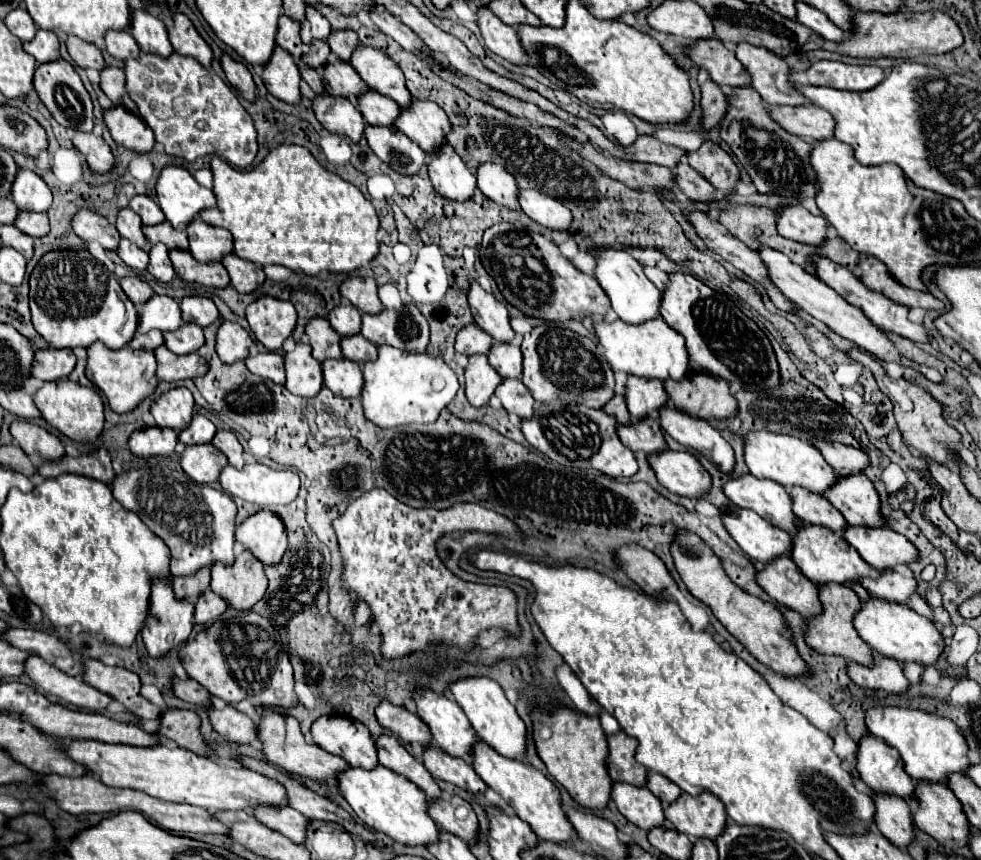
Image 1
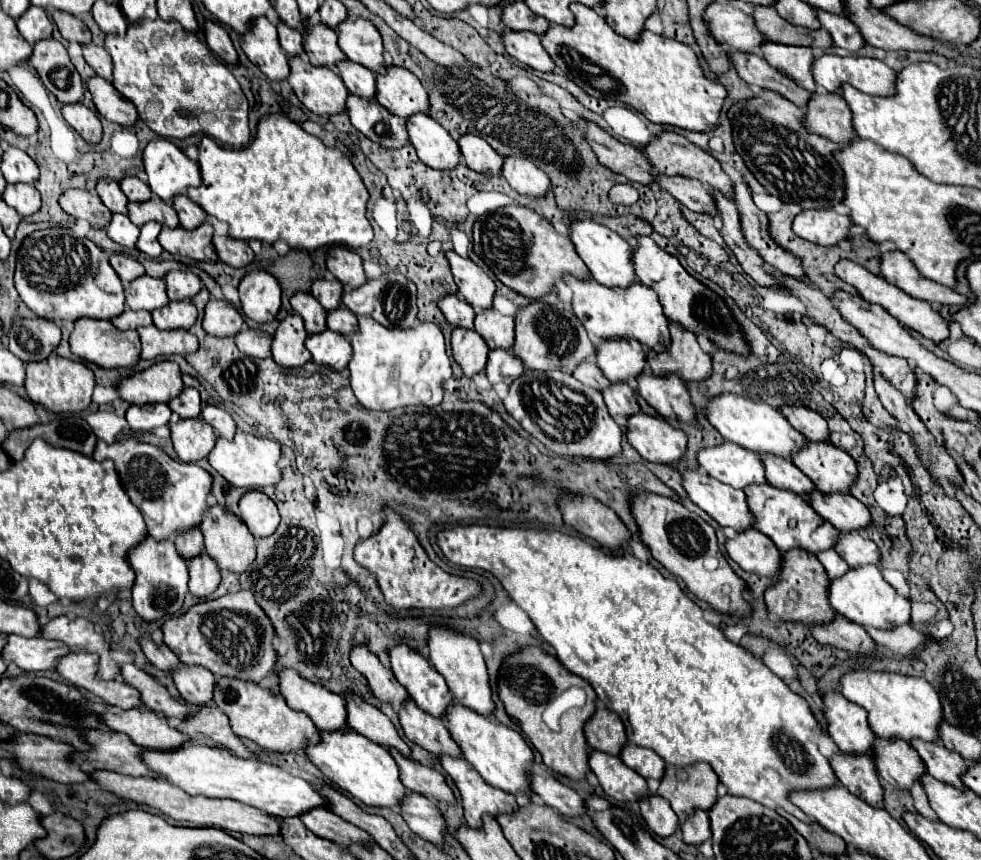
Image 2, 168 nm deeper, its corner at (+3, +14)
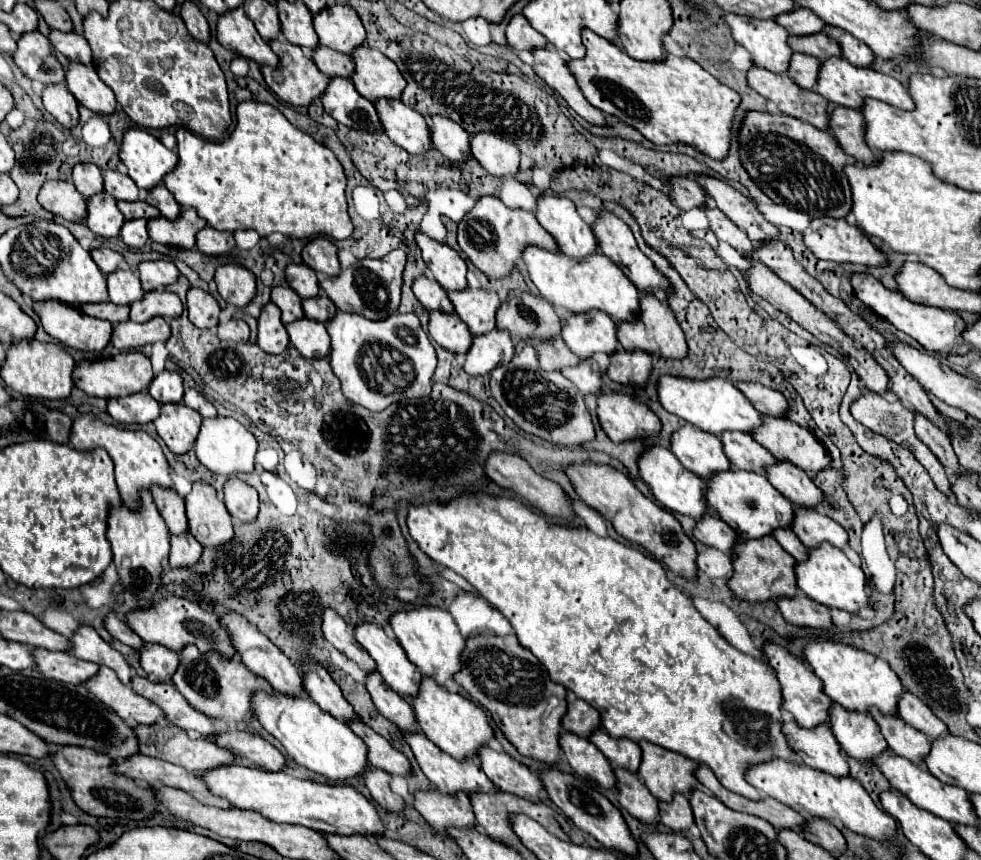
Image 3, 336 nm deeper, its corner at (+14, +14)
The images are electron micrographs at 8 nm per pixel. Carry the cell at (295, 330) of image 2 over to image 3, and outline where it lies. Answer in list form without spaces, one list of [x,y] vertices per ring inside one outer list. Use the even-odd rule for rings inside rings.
[[[269,303],[267,307],[263,307],[261,317],[257,319],[259,323],[259,335],[257,335],[257,345],[269,353],[269,355],[281,355],[283,351],[287,351],[289,347],[289,337],[287,337],[287,329],[281,323],[281,311],[277,309],[277,305]]]

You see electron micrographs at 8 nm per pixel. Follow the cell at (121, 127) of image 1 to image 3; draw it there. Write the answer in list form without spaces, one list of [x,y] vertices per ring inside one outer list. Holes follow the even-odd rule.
[[[69,65],[67,71],[67,89],[73,97],[87,109],[97,115],[111,115],[115,111],[113,91],[99,79],[93,65]]]

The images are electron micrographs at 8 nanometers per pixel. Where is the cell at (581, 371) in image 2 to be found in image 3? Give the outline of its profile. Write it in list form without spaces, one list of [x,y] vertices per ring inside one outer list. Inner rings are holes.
[[[557,337],[557,341],[551,341],[549,345],[533,343],[533,341],[531,341],[531,345],[539,353],[539,361],[545,371],[561,371],[563,367],[579,363],[579,359],[569,351],[569,347],[565,345],[565,341],[561,337]]]

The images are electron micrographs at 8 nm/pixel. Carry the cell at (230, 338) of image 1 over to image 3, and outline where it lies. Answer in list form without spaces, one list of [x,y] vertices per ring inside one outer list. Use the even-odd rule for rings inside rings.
[[[191,287],[187,293],[187,313],[189,313],[189,321],[195,327],[217,329],[221,307],[207,291]]]

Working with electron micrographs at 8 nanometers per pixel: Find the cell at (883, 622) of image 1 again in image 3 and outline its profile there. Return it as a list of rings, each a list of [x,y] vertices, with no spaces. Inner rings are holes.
[[[821,545],[821,549],[809,551],[809,559],[797,563],[795,573],[797,573],[797,587],[801,587],[801,591],[807,597],[811,597],[821,605],[843,609],[851,615],[857,615],[859,609],[863,607],[871,607],[871,595],[867,593],[867,581],[861,567],[855,567],[841,549],[837,551],[831,545]]]

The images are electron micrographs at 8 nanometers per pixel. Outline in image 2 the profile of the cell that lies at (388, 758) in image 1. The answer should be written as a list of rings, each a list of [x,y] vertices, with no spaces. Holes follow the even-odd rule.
[[[346,693],[346,723],[358,731],[360,735],[368,737],[374,743],[386,745],[386,747],[394,747],[398,749],[402,755],[410,757],[410,749],[408,745],[400,739],[400,735],[396,733],[392,721],[374,705],[366,703],[362,697],[354,695],[354,693]]]

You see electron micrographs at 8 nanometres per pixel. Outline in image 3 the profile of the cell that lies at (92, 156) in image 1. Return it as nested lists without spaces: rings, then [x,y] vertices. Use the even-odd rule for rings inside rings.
[[[47,85],[43,89],[43,105],[57,119],[57,123],[65,129],[73,129],[79,125],[79,103],[63,85]]]

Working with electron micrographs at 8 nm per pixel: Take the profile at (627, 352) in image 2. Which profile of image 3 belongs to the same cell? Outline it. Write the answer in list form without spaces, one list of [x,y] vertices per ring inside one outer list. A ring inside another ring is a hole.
[[[585,313],[585,317],[571,317],[565,321],[563,327],[563,339],[567,347],[581,359],[591,359],[595,353],[607,353],[613,355],[617,351],[617,323],[611,317],[605,317],[605,313]]]

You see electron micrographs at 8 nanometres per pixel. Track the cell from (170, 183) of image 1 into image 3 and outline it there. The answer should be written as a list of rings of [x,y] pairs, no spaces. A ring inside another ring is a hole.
[[[129,129],[123,135],[119,157],[127,165],[135,185],[145,191],[163,183],[163,177],[179,163],[177,155],[145,129]]]

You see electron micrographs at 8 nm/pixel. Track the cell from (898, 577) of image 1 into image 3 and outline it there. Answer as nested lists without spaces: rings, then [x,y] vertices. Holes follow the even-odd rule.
[[[795,507],[795,517],[797,521],[793,523],[793,531],[809,549],[819,547],[821,543],[831,543],[837,549],[845,549],[849,545],[847,531],[831,517],[815,509],[801,507]]]

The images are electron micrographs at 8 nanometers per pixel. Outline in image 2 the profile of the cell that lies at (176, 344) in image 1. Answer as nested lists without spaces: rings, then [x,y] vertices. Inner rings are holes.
[[[170,301],[164,309],[152,311],[158,329],[190,329],[196,321],[196,307],[190,301]]]

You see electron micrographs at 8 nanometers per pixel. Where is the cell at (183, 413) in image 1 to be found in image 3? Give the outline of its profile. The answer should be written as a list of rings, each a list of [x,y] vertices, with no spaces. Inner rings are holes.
[[[139,351],[119,353],[113,359],[103,359],[103,361],[95,361],[95,363],[83,361],[73,371],[73,381],[81,391],[85,391],[87,395],[93,395],[93,397],[103,397],[103,399],[127,397],[127,395],[133,395],[133,393],[147,391],[153,377],[155,377],[155,373],[151,369],[151,361]]]

